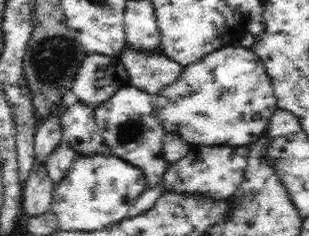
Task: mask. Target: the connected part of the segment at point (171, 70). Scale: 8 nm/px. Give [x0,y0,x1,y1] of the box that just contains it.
[119,43,184,96]

